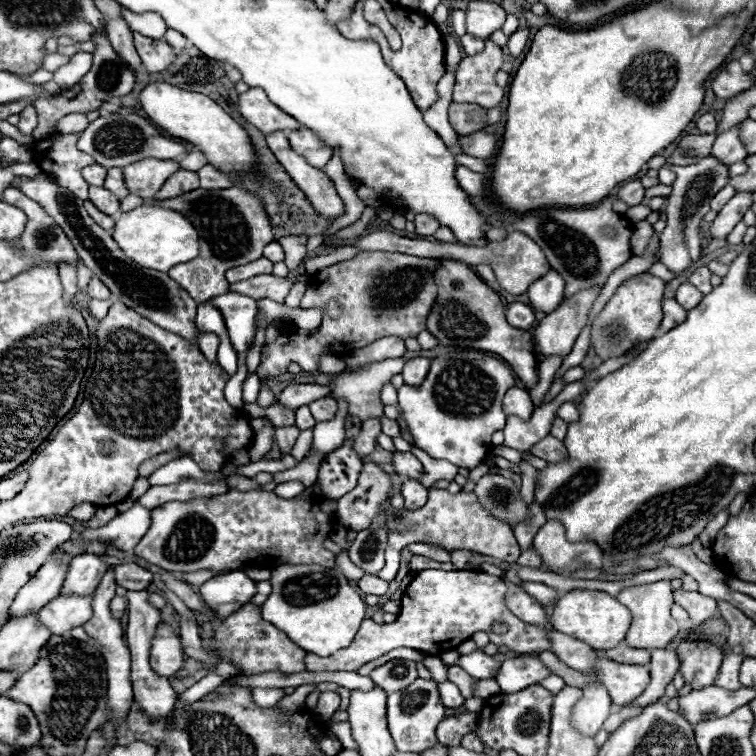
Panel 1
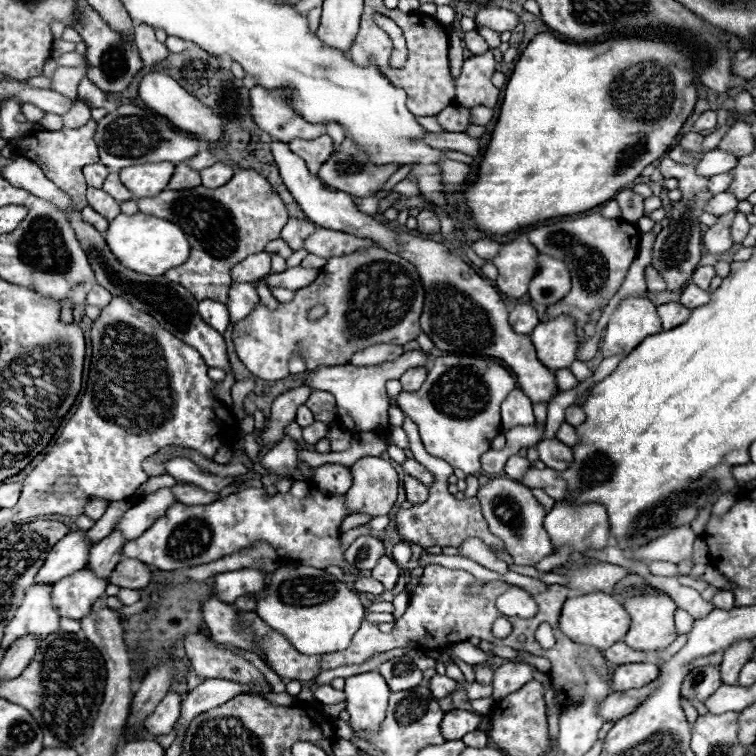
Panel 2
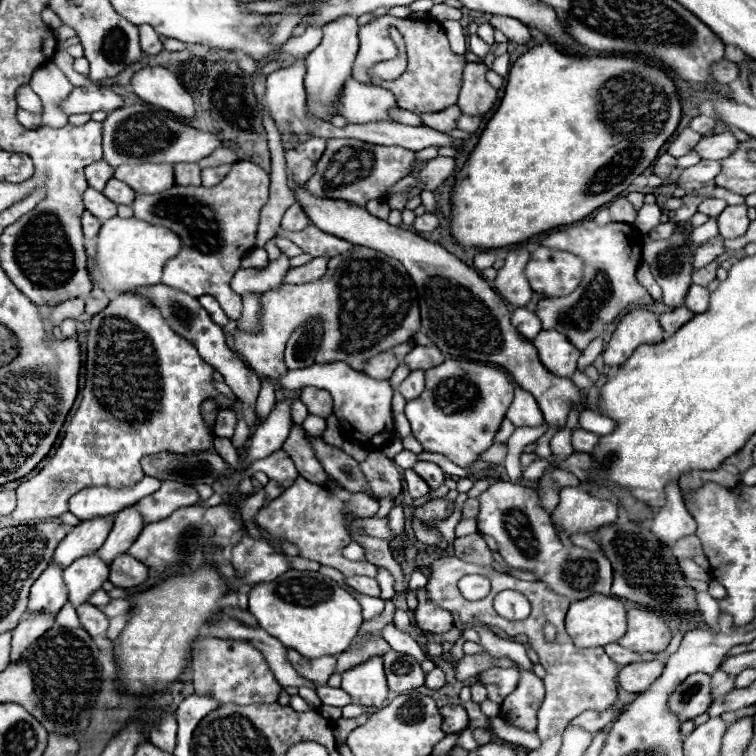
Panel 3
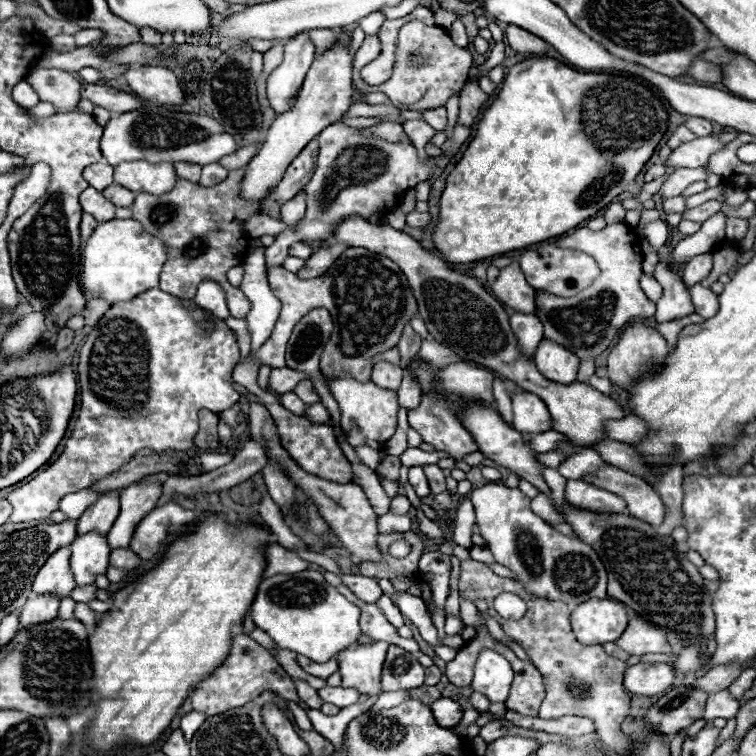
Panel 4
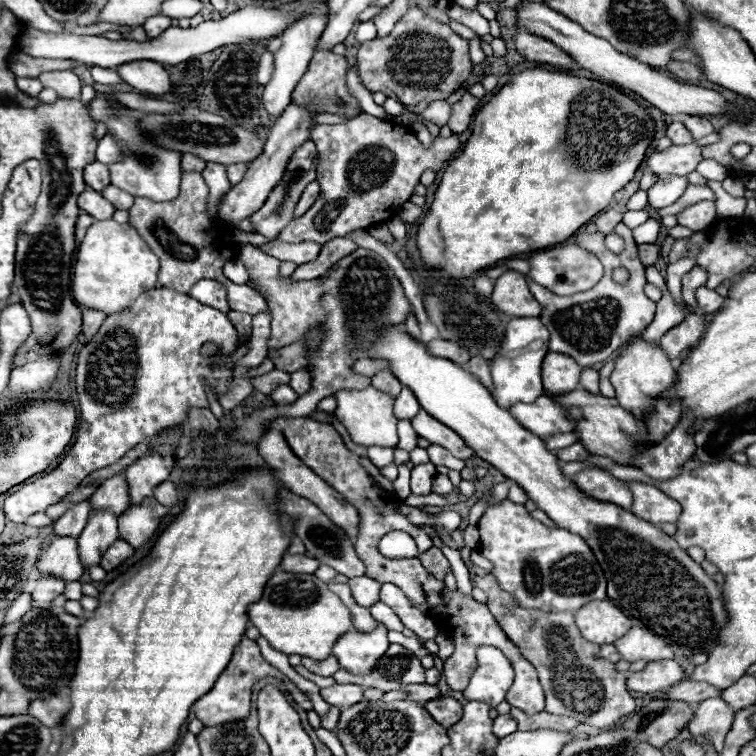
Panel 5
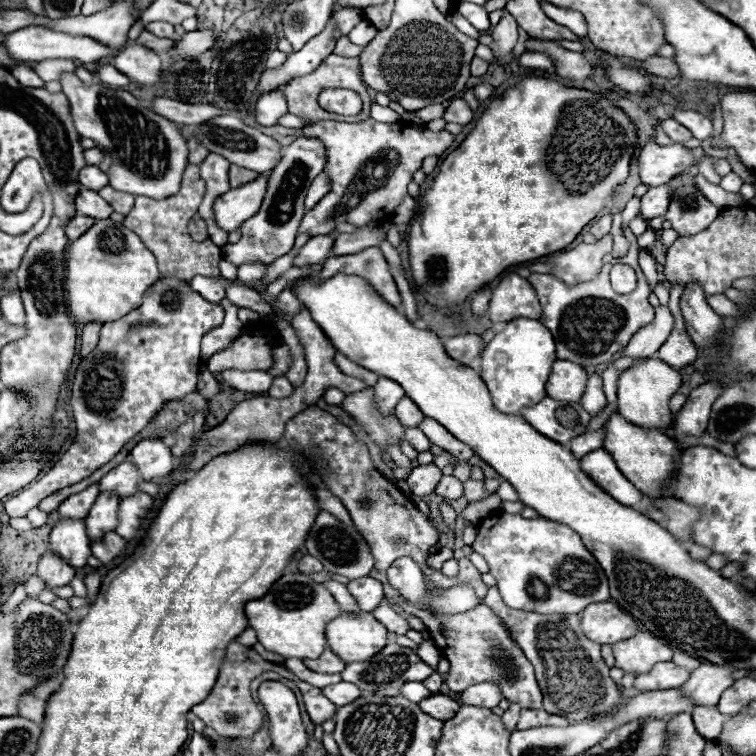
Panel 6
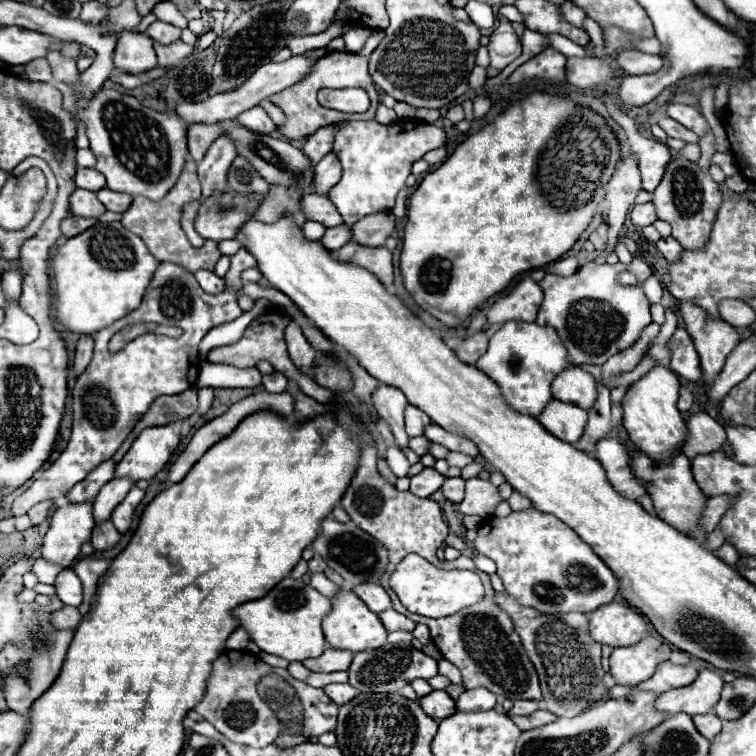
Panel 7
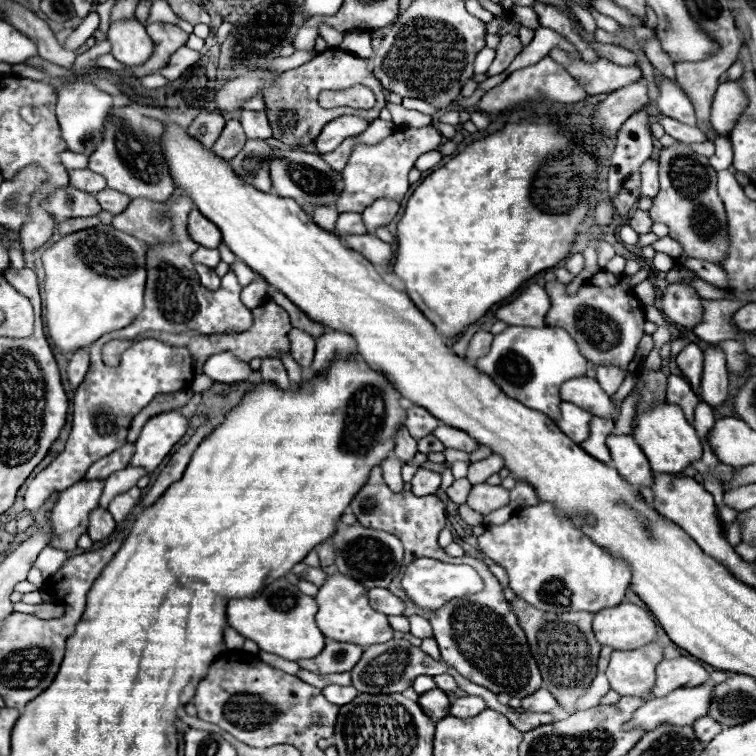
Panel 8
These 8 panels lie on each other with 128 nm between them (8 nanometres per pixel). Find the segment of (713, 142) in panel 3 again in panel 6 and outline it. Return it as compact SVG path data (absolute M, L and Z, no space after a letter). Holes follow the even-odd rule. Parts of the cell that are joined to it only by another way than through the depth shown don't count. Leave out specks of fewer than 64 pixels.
M648 142L638 156L640 178L648 186L668 184L672 176L686 172L692 164L696 164L694 154L684 144L658 146L654 142Z

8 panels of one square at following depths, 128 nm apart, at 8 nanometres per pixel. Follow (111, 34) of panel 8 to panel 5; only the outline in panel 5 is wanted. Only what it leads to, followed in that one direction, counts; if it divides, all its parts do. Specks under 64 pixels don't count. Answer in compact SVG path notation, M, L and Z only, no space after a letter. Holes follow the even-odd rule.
M138 60L130 64L122 64L118 66L118 74L126 84L140 90L142 94L162 96L170 92L170 74L156 62Z

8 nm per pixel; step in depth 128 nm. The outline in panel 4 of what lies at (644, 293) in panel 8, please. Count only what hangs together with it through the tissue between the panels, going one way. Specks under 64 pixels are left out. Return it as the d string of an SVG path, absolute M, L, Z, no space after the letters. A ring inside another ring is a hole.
M654 220L654 222L648 222L644 224L644 228L640 230L644 234L644 238L658 250L664 246L666 238L668 238L668 226L664 220Z

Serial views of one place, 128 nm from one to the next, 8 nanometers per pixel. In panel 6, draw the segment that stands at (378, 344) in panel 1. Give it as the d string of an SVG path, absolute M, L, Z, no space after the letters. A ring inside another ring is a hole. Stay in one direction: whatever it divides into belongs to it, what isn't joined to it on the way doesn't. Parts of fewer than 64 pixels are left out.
M378 378L378 382L372 386L374 388L374 400L376 400L376 406L382 410L382 412L392 412L396 408L396 404L400 402L400 398L404 396L404 390L400 384L396 384L394 380L390 378Z

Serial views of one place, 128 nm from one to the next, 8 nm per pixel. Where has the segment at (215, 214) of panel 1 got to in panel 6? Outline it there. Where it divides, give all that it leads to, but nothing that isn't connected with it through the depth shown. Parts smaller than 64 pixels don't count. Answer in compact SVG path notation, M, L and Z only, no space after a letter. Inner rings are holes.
M188 164L182 178L182 188L176 196L170 196L166 200L148 200L146 196L136 196L134 208L126 214L124 226L136 232L144 246L156 256L162 276L178 276L178 280L184 282L190 282L194 276L220 278L218 264L222 260L222 248L216 246L212 240L196 242L188 232L188 222L192 216L196 216L204 192L206 184L198 174L198 166ZM232 284L232 286L226 288L226 294L228 294L226 298L228 298L232 304L236 304L238 308L254 310L254 312L258 312L262 318L268 318L268 316L272 314L270 304L266 304L266 302L262 300L262 296L260 296L256 290L248 288L248 286Z

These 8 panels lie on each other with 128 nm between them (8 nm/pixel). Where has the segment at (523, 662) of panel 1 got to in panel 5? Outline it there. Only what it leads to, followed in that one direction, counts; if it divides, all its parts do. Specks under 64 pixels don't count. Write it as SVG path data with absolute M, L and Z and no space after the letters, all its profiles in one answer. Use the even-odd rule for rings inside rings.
M482 646L478 648L478 668L464 690L464 696L468 700L482 700L488 702L492 708L496 708L508 688L512 686L514 680L514 670L512 664L508 664L508 658L492 646Z

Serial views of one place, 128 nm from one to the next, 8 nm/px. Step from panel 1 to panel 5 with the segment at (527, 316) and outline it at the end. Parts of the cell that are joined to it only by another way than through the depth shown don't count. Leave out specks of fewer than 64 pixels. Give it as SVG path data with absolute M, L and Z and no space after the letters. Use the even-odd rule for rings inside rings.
M512 318L506 326L506 340L500 348L496 360L492 360L492 380L494 380L494 398L500 406L510 408L516 402L534 402L542 390L540 366L548 352L548 330L538 318Z

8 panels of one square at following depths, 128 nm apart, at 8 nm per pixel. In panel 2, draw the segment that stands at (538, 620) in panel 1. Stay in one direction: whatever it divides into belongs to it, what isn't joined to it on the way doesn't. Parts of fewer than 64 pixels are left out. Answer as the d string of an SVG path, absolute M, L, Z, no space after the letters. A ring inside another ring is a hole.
M478 538L466 540L466 544L460 546L460 554L470 558L470 560L474 560L474 562L478 562L478 564L482 564L488 570L498 572L498 574L506 574L508 572L508 564L504 560L496 558L496 554L492 554L488 550L488 546L484 546ZM510 586L510 590L498 596L496 608L504 616L512 616L512 618L532 618L538 612L538 604L534 602L534 598L518 586Z

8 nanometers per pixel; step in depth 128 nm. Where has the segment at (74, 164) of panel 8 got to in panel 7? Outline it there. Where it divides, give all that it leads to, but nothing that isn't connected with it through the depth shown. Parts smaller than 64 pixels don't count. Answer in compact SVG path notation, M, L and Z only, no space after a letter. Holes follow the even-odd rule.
M90 148L76 152L76 166L78 168L94 168L94 164L96 164L96 156L92 156Z

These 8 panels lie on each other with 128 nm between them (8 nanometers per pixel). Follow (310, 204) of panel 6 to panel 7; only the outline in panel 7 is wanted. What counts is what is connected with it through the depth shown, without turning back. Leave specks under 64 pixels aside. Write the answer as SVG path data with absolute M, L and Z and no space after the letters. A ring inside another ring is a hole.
M336 154L324 156L314 166L314 172L316 172L316 176L312 180L312 192L314 194L326 194L332 186L336 186L336 182L340 180L340 174L342 174L342 168L340 168Z

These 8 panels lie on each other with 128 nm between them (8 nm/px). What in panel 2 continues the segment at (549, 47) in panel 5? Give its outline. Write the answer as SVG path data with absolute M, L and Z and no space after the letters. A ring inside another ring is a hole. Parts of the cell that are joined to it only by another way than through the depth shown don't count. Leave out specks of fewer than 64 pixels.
M482 6L476 12L474 20L476 20L476 26L484 26L490 30L498 30L498 32L514 30L518 24L514 12L504 10L504 8L496 8L496 6Z

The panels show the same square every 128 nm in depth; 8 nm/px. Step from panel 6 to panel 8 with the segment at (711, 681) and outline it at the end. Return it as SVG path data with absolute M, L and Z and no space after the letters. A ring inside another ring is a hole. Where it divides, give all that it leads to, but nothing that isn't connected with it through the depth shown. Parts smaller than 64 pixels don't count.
M704 682L700 688L678 688L662 698L646 700L630 720L630 728L642 728L646 732L662 724L688 726L700 716L708 714L712 702L712 682Z

